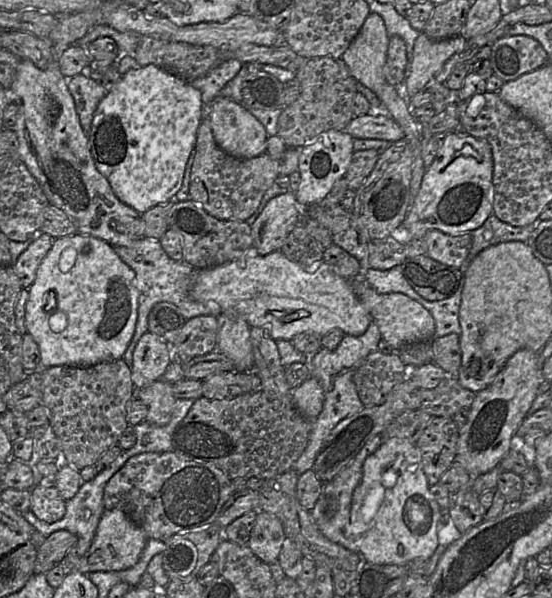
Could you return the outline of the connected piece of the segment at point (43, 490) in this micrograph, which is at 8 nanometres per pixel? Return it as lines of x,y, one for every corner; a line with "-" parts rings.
52,484
34,485
30,490
29,510
41,521
53,522
63,513
64,499

